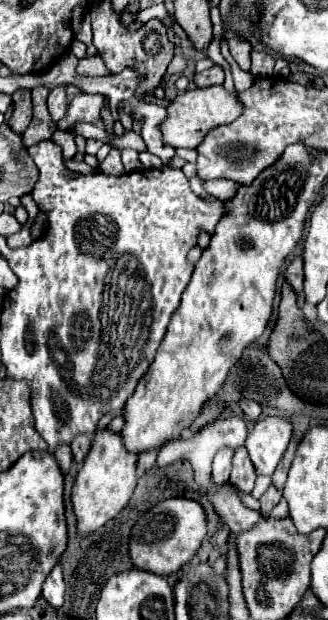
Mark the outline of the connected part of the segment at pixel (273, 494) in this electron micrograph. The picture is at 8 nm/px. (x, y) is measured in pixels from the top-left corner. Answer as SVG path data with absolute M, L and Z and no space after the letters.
M270 486L270 488L262 494L262 498L260 498L260 512L262 512L264 516L268 516L270 510L280 502L280 498L282 498L282 494L280 494L274 486Z

